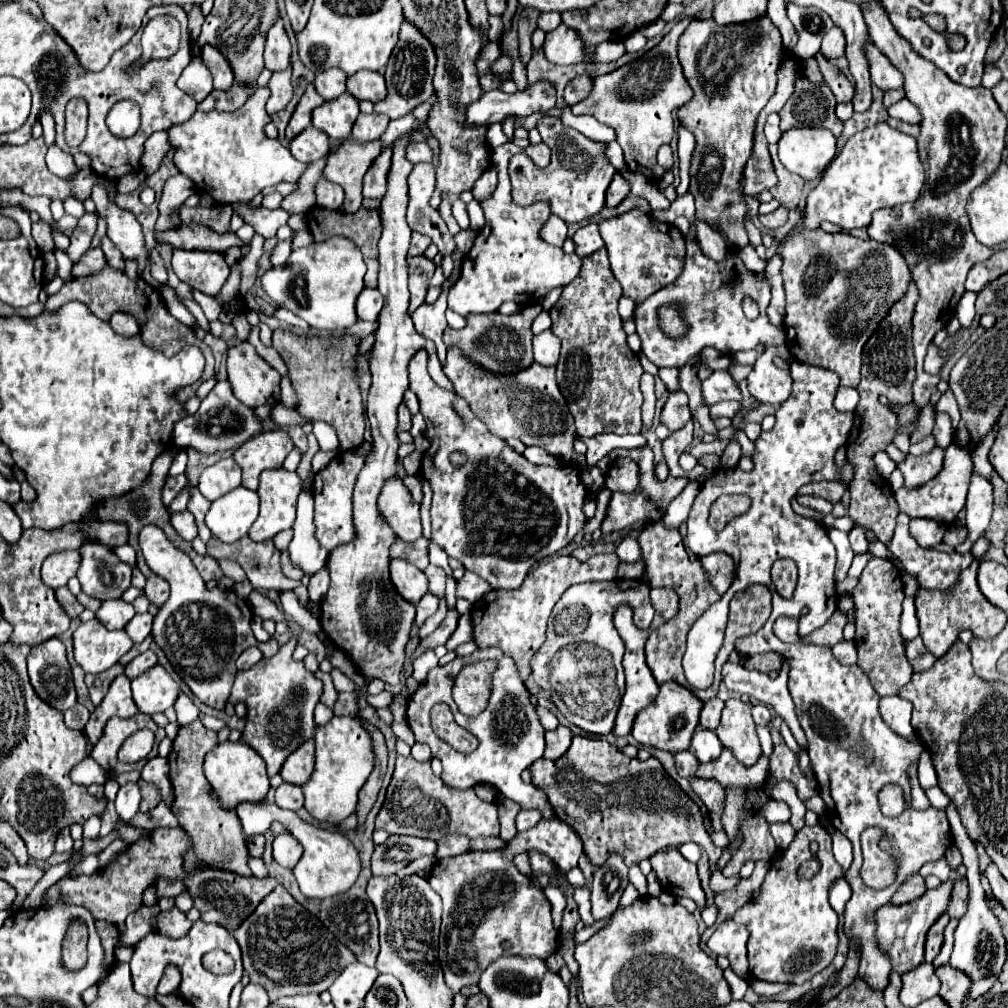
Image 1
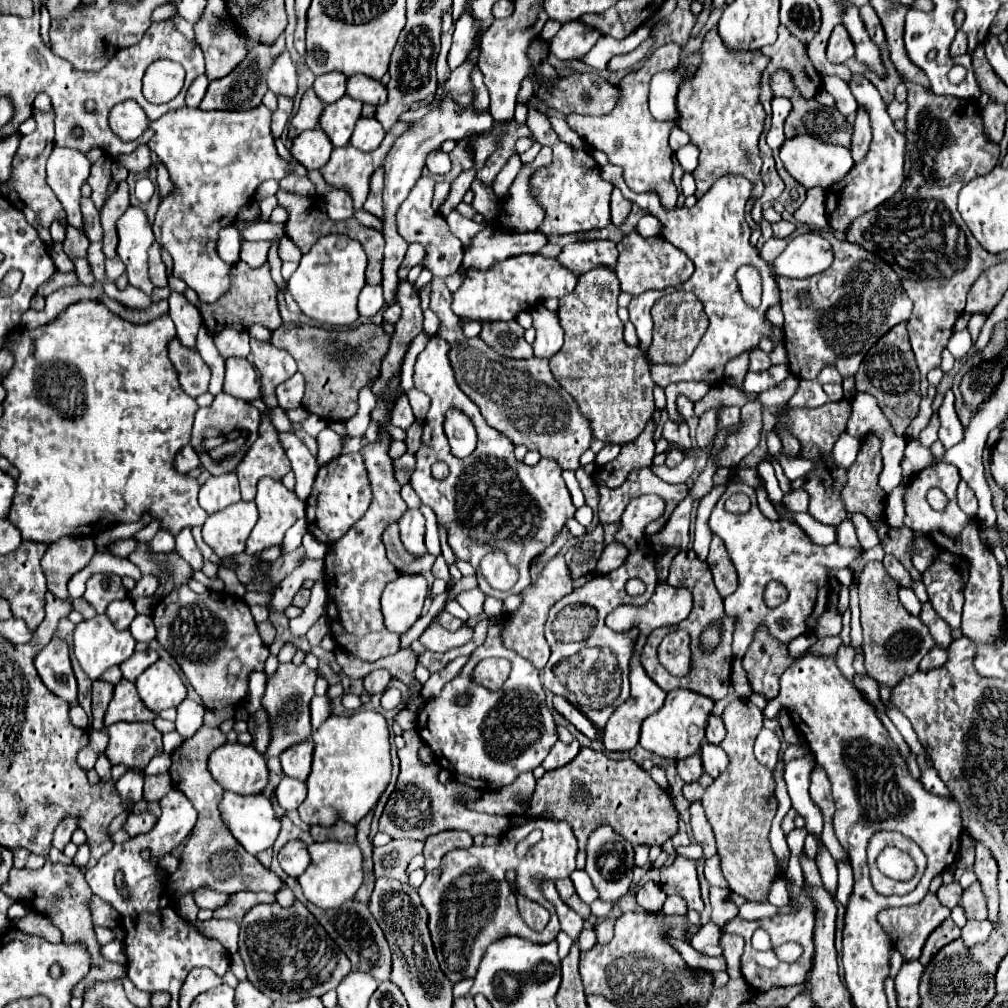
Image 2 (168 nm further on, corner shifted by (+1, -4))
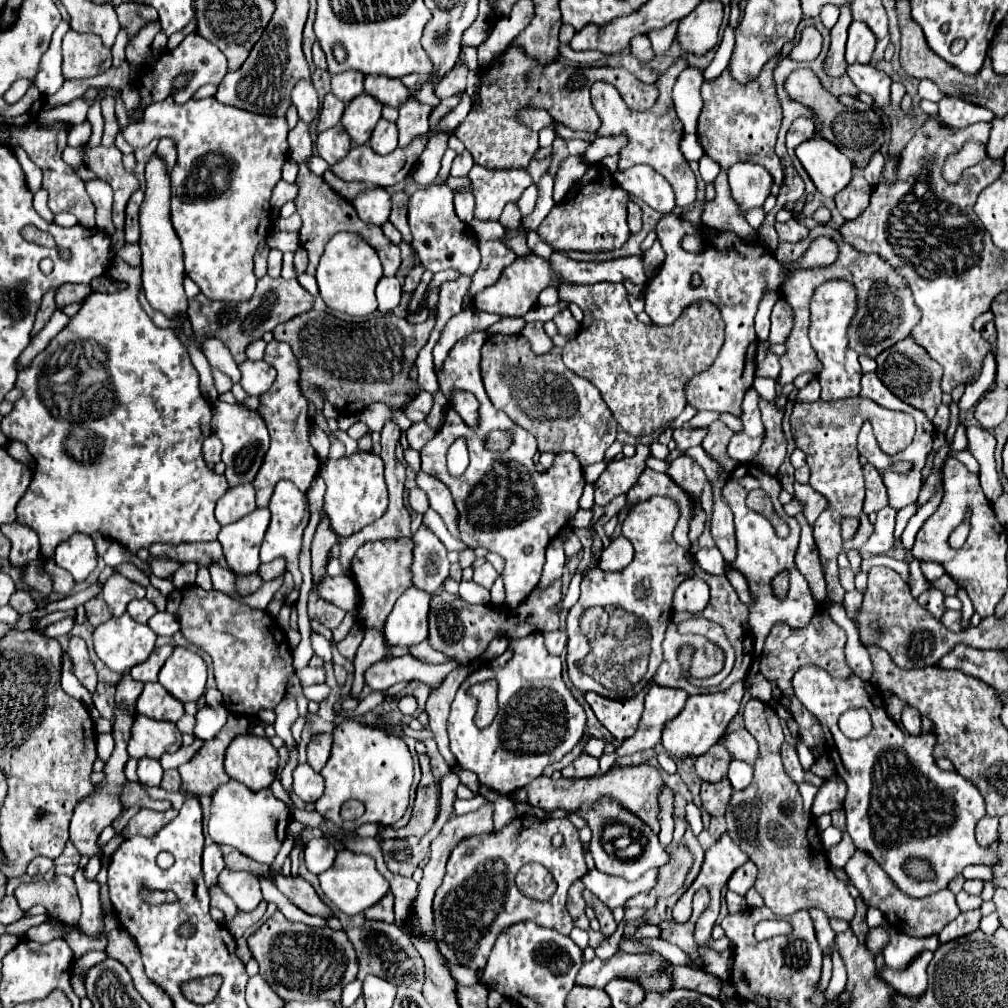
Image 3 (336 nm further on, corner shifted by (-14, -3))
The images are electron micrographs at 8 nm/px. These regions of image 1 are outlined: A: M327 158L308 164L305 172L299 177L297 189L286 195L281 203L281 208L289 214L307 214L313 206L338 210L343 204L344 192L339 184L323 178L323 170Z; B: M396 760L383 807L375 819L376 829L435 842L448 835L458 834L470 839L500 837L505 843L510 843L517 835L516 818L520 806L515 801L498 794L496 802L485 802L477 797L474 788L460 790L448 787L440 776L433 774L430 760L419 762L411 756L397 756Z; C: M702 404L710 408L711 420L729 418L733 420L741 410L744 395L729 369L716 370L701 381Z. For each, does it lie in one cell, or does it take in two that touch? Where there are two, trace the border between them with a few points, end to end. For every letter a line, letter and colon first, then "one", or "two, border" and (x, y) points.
A: two, border (322, 178), (314, 187), (316, 205)
B: two, border (496, 802), (497, 818), (499, 821), (498, 836)
C: two, border (740, 405), (734, 400), (722, 400), (709, 407)

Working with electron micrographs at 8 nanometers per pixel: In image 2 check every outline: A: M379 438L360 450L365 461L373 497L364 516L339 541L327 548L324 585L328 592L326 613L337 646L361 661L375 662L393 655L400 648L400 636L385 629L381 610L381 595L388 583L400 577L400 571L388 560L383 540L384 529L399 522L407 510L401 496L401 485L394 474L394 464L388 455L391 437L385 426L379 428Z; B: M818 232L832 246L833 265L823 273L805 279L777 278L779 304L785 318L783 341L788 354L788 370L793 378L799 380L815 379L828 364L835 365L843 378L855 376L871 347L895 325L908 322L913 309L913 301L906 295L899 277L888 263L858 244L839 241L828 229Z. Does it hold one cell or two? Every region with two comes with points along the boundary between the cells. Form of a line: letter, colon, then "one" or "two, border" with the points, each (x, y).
A: one
B: one

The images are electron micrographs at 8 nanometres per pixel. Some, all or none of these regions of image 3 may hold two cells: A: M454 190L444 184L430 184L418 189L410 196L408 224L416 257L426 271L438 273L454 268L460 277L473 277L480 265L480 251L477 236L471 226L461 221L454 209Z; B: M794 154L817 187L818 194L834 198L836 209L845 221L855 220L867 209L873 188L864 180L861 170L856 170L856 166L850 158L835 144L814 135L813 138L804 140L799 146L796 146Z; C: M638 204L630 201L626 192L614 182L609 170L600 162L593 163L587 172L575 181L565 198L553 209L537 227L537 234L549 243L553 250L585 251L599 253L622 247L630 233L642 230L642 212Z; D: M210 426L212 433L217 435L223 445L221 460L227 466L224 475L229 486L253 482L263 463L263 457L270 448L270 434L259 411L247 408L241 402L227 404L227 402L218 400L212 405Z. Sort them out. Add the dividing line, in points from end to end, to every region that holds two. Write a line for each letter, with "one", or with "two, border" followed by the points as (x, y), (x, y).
A: one
B: two, border (855, 169), (850, 181), (833, 197)
C: two, border (629, 200), (627, 203), (626, 222), (630, 232)
D: one

